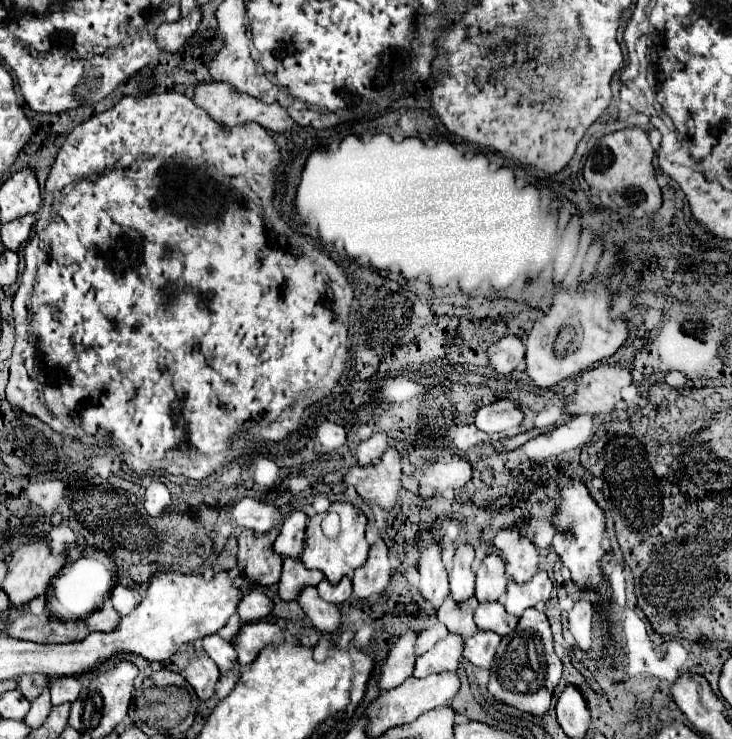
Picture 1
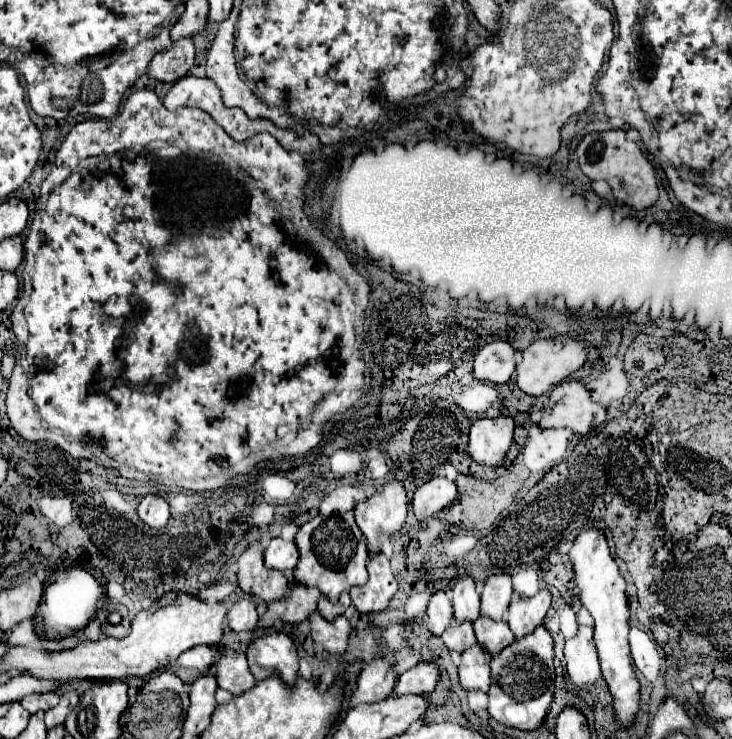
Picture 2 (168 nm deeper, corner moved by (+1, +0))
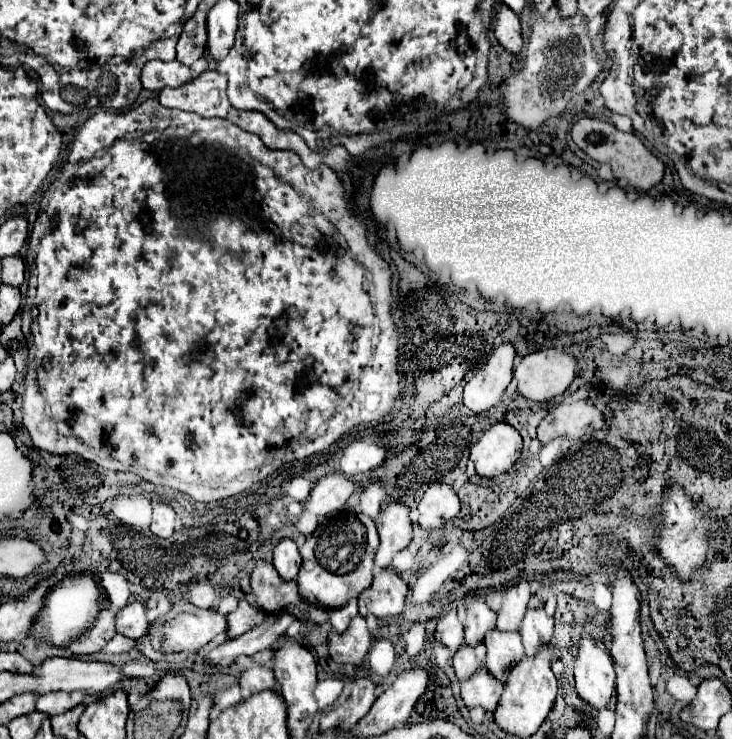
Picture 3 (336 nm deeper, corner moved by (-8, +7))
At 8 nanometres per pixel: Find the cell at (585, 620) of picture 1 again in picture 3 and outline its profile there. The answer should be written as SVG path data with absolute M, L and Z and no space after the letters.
M583 639L575 659L575 689L583 703L601 711L615 691L615 669L611 655L595 641Z

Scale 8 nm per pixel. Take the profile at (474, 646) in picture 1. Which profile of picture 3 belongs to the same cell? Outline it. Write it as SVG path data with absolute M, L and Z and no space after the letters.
M477 671L471 679L461 681L461 697L467 709L483 707L485 711L493 713L501 691L503 685L497 679L493 679L487 671Z

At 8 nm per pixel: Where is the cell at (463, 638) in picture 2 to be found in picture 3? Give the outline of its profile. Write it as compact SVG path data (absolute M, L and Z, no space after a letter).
M461 645L461 649L453 657L453 669L457 681L465 681L473 677L473 673L481 671L485 667L483 661L485 661L485 645L477 645L477 647Z

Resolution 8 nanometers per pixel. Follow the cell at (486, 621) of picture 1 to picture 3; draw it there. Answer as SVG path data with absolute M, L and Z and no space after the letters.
M493 629L485 637L485 647L487 647L487 671L501 683L507 681L509 669L517 665L521 657L525 657L519 633L505 633Z

